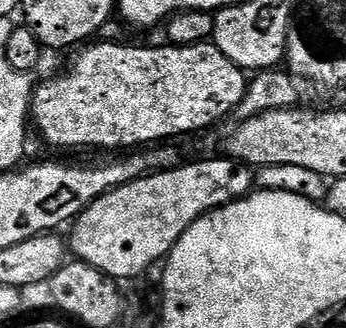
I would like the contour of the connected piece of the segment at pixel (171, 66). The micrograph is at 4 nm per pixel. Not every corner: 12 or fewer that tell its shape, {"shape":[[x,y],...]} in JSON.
{"shape":[[213,43],[80,48],[34,90],[55,149],[123,149],[234,114]]}

